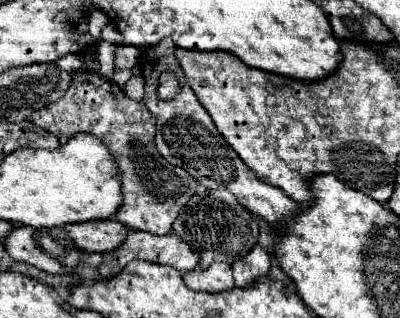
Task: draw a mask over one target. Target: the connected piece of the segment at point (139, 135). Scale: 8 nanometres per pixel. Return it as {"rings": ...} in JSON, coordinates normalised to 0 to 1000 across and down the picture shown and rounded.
{"rings":[[[183,230],[183,267],[163,292],[163,305],[83,355],[78,381],[143,431],[183,431],[188,418],[213,412],[248,431],[273,462],[298,519],[313,626],[288,689],[333,726],[353,720],[393,739],[423,733],[448,664],[488,613],[493,569],[463,531],[418,513],[398,487],[388,462],[388,374],[373,343],[363,343],[358,324],[323,311],[298,267],[263,255],[258,242],[248,242],[248,230]]]}

